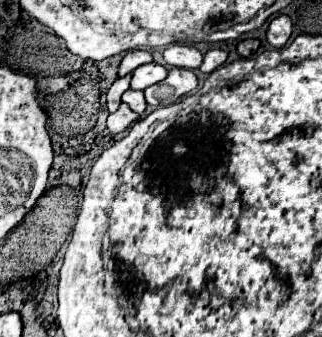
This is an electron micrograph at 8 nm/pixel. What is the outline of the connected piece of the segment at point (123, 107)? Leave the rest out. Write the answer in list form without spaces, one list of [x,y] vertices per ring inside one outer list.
[[[120,104],[120,108],[108,116],[108,130],[112,134],[118,134],[118,132],[124,132],[130,128],[130,124],[134,124],[140,116],[136,112],[130,110],[128,104]]]

